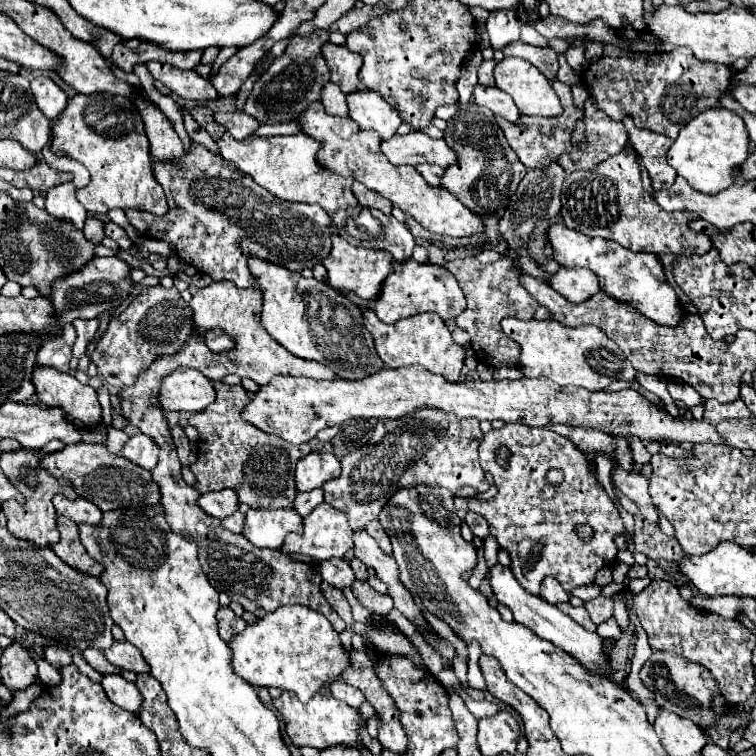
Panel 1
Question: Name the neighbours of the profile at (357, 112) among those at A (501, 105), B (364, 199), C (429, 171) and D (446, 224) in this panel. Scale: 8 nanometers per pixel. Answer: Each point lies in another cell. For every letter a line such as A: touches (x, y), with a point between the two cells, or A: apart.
A: apart
B: apart
C: apart
D: touches (364, 129)

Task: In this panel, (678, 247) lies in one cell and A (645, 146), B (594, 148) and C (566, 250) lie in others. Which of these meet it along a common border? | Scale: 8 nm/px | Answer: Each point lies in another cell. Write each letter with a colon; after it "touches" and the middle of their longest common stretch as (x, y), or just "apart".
A: touches (633, 148)
B: touches (600, 162)
C: touches (606, 238)

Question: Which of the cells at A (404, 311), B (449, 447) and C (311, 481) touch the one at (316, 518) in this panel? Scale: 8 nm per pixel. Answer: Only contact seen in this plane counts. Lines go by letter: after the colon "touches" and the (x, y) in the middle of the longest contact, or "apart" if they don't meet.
A: apart
B: touches (342, 511)
C: apart

